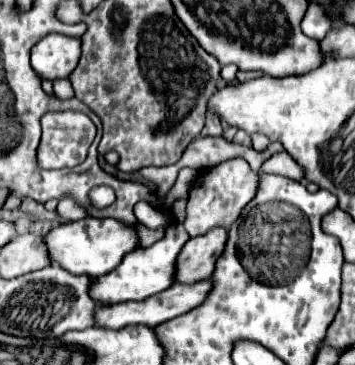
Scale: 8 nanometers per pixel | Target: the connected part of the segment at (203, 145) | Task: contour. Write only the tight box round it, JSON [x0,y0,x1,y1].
[178,137,284,171]

